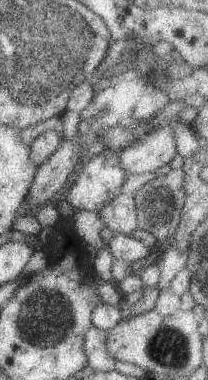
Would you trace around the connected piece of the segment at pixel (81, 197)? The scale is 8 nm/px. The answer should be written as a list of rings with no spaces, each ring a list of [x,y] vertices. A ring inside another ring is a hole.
[[[105,149],[84,164],[76,181],[67,191],[66,200],[75,212],[100,211],[120,194],[126,178],[119,153]]]

